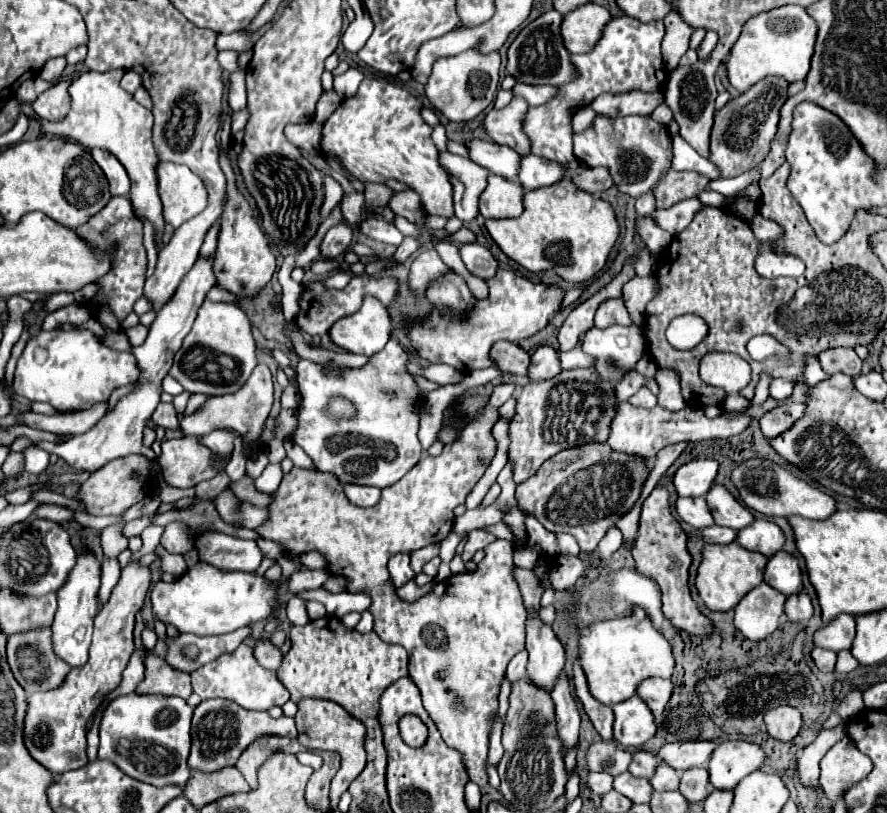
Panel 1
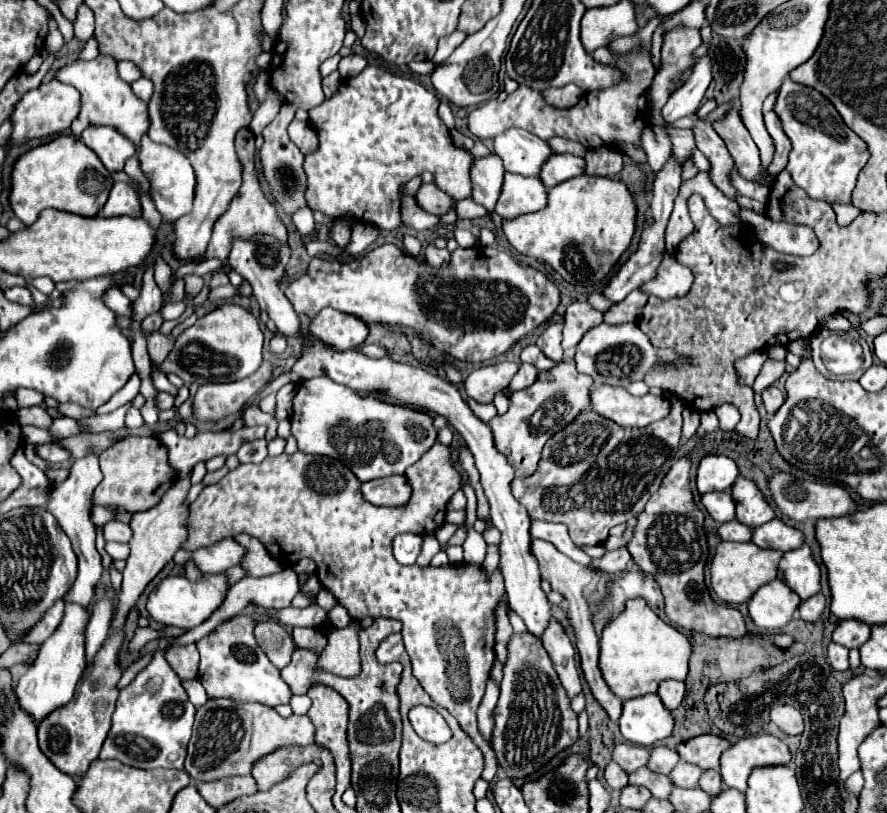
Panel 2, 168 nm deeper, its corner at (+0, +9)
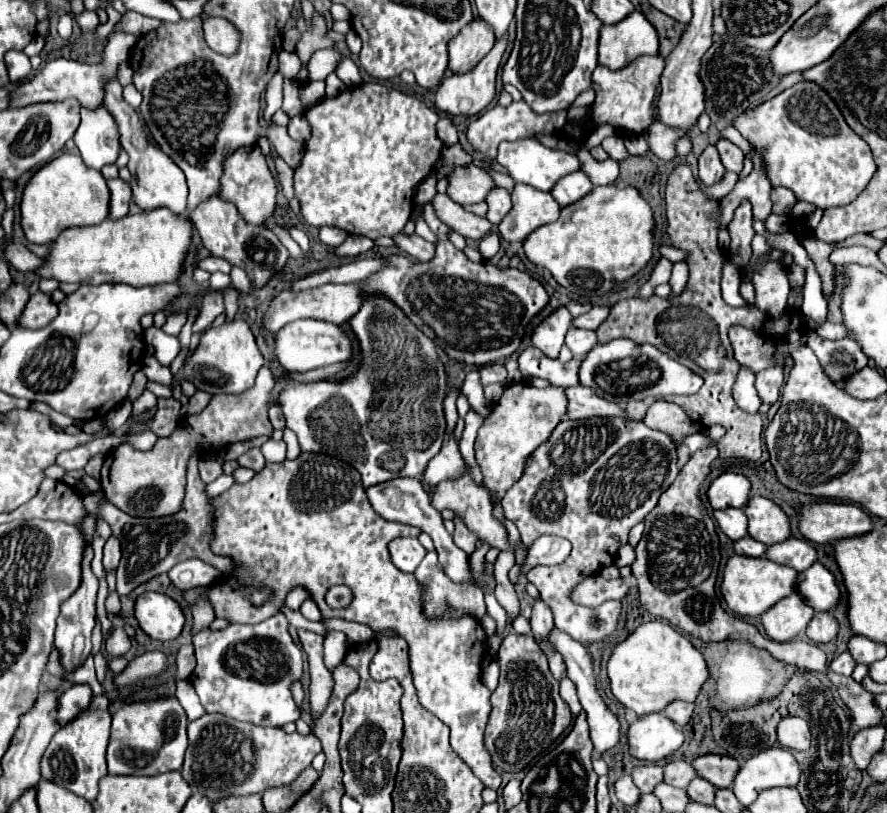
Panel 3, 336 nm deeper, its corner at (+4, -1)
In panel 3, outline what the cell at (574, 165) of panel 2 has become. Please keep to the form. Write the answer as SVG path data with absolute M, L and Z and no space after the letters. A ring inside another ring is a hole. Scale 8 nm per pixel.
M574 171L564 175L550 191L550 195L558 201L558 205L566 207L578 199L582 199L592 189L592 181L584 171Z

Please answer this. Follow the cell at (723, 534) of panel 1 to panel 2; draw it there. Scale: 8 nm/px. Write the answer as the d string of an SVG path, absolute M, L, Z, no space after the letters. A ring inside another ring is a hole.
M730 521L730 523L724 523L718 529L718 535L724 541L750 541L752 539L752 529L742 525L740 521Z

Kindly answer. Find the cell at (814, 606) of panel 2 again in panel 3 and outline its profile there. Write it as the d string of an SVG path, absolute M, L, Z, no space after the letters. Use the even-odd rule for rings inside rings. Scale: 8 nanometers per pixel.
M814 613L810 625L806 627L806 637L814 643L828 643L838 635L838 623L832 613Z

